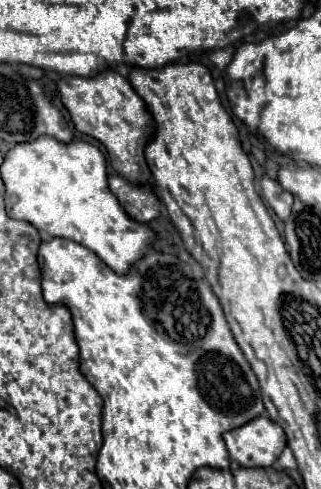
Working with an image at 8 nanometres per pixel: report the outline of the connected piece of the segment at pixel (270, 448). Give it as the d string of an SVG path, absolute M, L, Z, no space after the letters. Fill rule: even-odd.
M257 417L251 423L225 433L231 461L241 467L271 467L285 449L283 429L267 417Z

